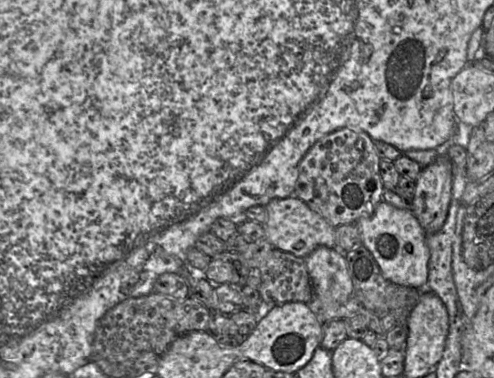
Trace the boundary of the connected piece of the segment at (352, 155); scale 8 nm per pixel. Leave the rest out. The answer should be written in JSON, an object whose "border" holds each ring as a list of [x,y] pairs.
{"border":[[[350,128],[337,130],[317,142],[305,154],[298,167],[293,196],[301,199],[334,228],[356,223],[364,215],[373,213],[375,207],[382,201],[385,188],[380,176],[380,162],[375,141],[369,134]]]}

